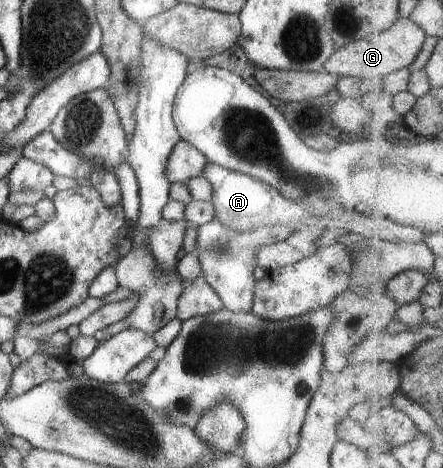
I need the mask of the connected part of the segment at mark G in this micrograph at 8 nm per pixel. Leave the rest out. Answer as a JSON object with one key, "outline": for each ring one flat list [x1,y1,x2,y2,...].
{"outline":[[401,17,384,33,374,32,360,39,351,41,336,49,320,66,319,72,334,73,336,77,352,76,360,79,383,79,395,71,409,69,418,59,425,46,427,35,425,29,408,17]]}

